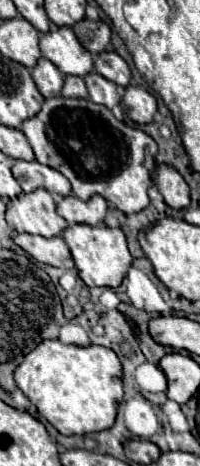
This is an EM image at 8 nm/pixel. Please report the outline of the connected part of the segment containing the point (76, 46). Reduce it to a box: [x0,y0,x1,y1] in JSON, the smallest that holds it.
[39,27,93,75]

